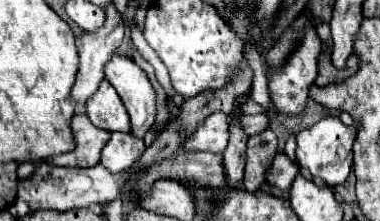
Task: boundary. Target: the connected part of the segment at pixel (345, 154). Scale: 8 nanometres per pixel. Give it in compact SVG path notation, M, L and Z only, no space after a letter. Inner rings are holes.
M326 117L314 123L310 129L304 129L296 137L296 159L298 163L310 171L312 177L322 179L328 187L342 185L352 169L352 143L354 143L354 129L346 127L338 117Z

